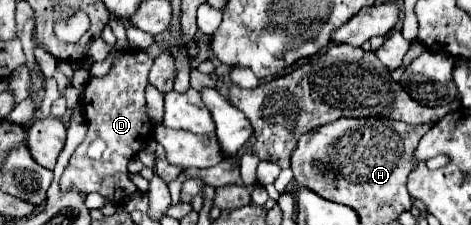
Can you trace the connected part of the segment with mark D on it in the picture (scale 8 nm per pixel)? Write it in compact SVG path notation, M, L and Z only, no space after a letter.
M125 50L125 54L115 60L109 74L91 78L83 94L83 114L87 118L87 136L77 146L69 158L69 166L63 178L83 192L99 192L107 204L121 204L123 198L137 192L135 184L129 180L127 162L149 142L153 124L147 118L145 108L145 86L153 58L141 54L139 50Z

